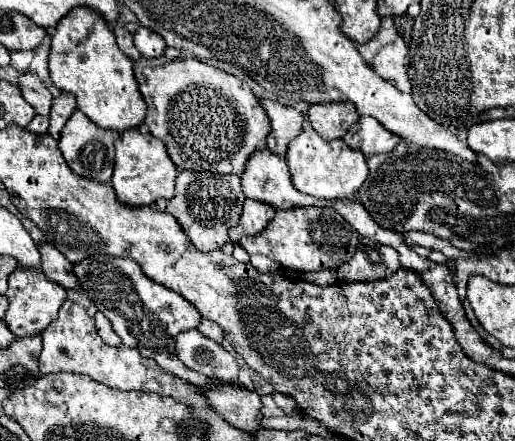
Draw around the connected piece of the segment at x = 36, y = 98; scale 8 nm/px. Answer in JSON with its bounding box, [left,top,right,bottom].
[18,73,52,115]

